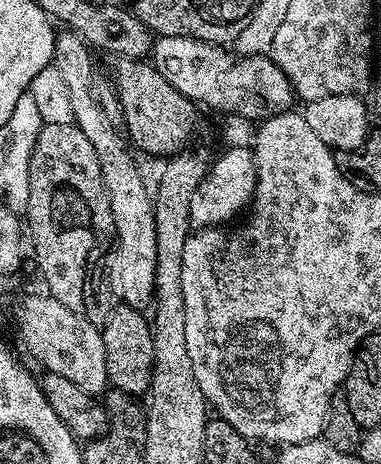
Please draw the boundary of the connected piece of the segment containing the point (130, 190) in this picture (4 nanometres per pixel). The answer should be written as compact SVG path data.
M62 29L55 34L52 65L60 69L68 84L74 126L84 133L84 137L88 137L88 141L92 141L92 149L96 149L102 184L106 186L106 196L110 202L110 223L118 238L118 248L108 266L114 298L119 304L142 309L145 303L147 306L153 300L156 277L156 221L152 195L146 192L146 183L130 156L131 148L124 139L122 144L117 129L110 124L111 116L102 106L96 91L94 95L94 59L90 54L91 48L74 31Z

